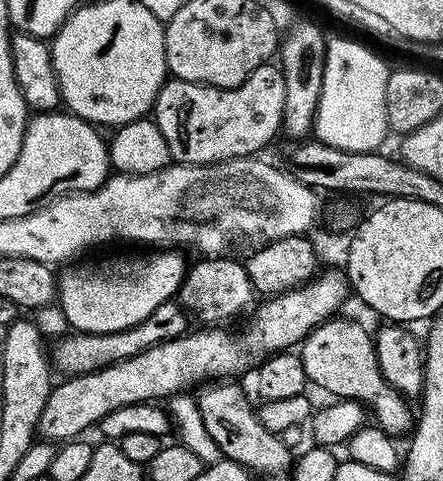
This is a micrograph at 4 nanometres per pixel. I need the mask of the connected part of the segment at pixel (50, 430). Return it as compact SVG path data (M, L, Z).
M345 270L324 271L314 275L299 287L269 296L265 300L266 304L259 309L258 316L251 321L250 331L242 331L237 335L234 331L222 331L226 329L221 326L210 325L205 329L198 329L202 331L191 330L180 336L179 339L156 345L136 357L114 363L111 367L102 367L99 371L93 371L87 375L71 375L63 378L61 380L63 383L59 387L57 384L50 388L50 396L44 405L44 413L40 413L37 434L43 440L59 445L77 440L79 437L85 436L82 434L93 423L94 426L101 424L102 419L108 417L108 413L112 413L112 409L120 409L124 405L132 405L133 403L164 401L172 395L189 392L207 381L226 381L231 377L238 377L234 375L242 375L246 370L249 372L251 369L257 368L258 364L271 353L284 351L301 344L310 331L316 329L337 312L334 310L345 301L346 294L349 296L352 291L350 279L346 276Z

